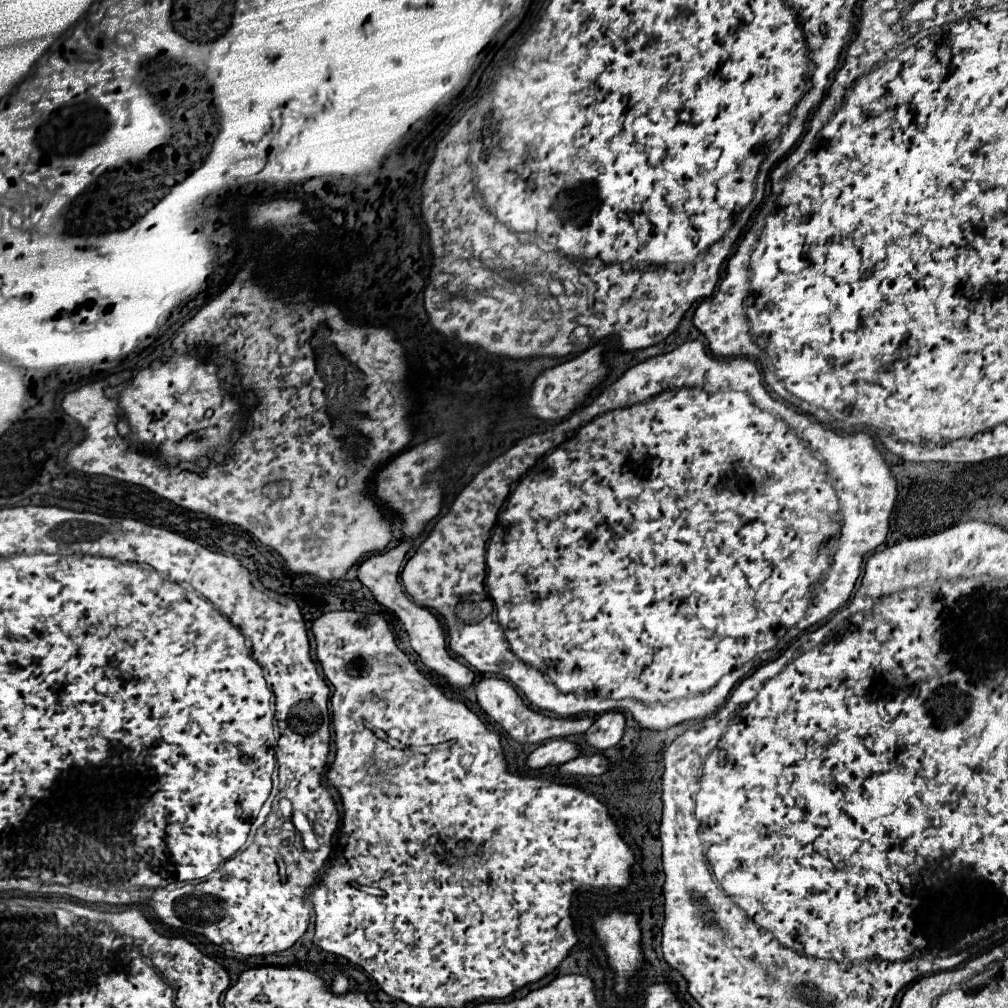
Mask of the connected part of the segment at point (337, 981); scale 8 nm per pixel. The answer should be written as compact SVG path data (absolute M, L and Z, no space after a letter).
M342 972L334 974L334 978L332 978L332 982L330 982L330 990L332 990L334 994L346 994L346 992L350 990L348 978L346 978Z

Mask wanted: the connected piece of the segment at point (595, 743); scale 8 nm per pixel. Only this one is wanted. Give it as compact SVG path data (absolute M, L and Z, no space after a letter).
M606 712L602 714L598 720L594 720L594 724L580 734L584 738L584 742L600 752L616 746L622 738L624 732L624 714L620 712Z

